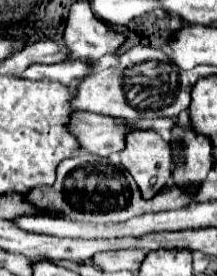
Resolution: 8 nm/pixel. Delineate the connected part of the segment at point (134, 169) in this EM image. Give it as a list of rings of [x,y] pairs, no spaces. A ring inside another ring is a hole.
[[[131,130],[125,136],[121,164],[133,174],[141,194],[151,198],[155,192],[171,184],[171,148],[153,130]]]

